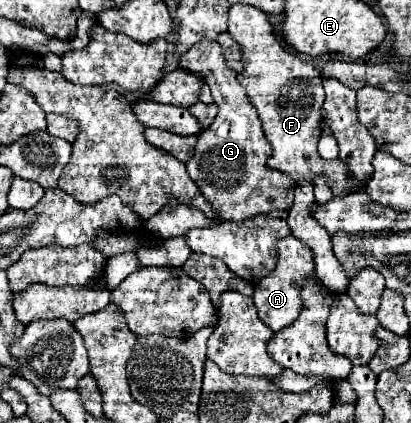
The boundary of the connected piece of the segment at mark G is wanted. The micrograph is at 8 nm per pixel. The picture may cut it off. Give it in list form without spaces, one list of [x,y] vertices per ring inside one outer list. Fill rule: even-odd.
[[[197,42],[197,46],[183,54],[181,64],[207,82],[219,108],[213,124],[199,136],[195,154],[187,162],[187,172],[205,198],[221,210],[221,220],[243,222],[269,210],[289,210],[293,204],[295,182],[267,166],[271,146],[263,136],[257,110],[249,104],[245,88],[237,82],[237,74],[227,68],[221,46],[217,42]]]

